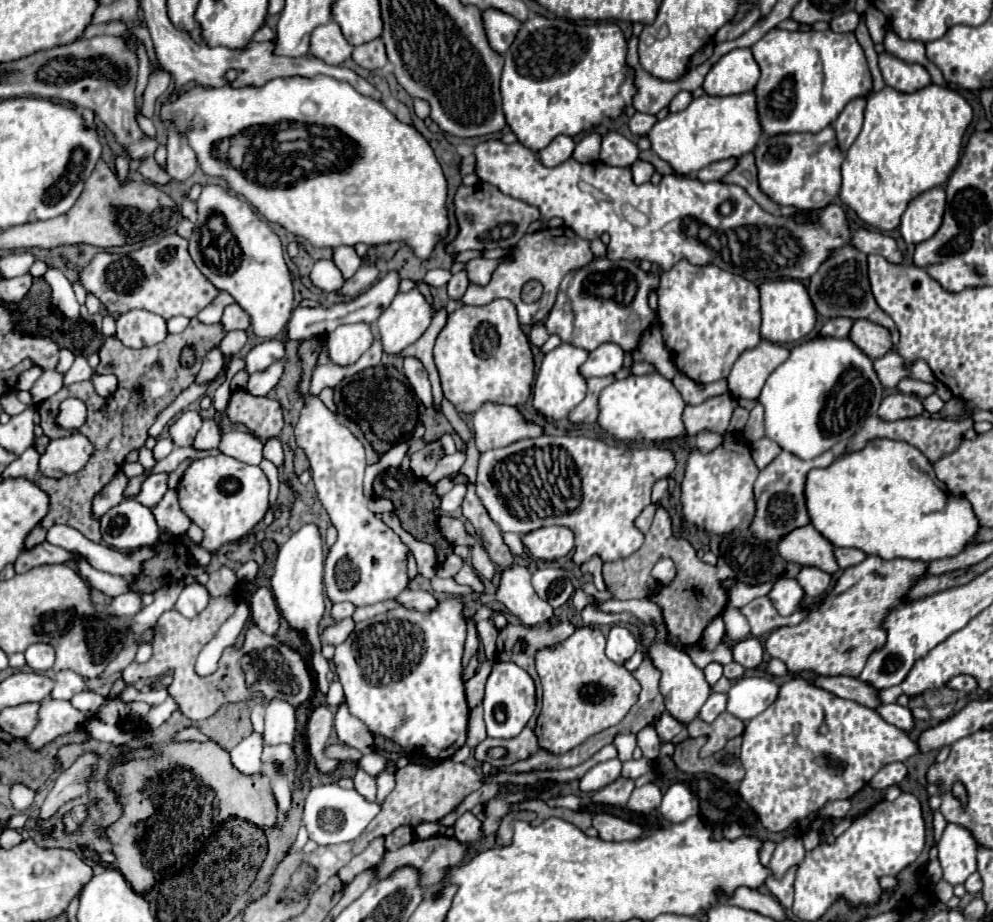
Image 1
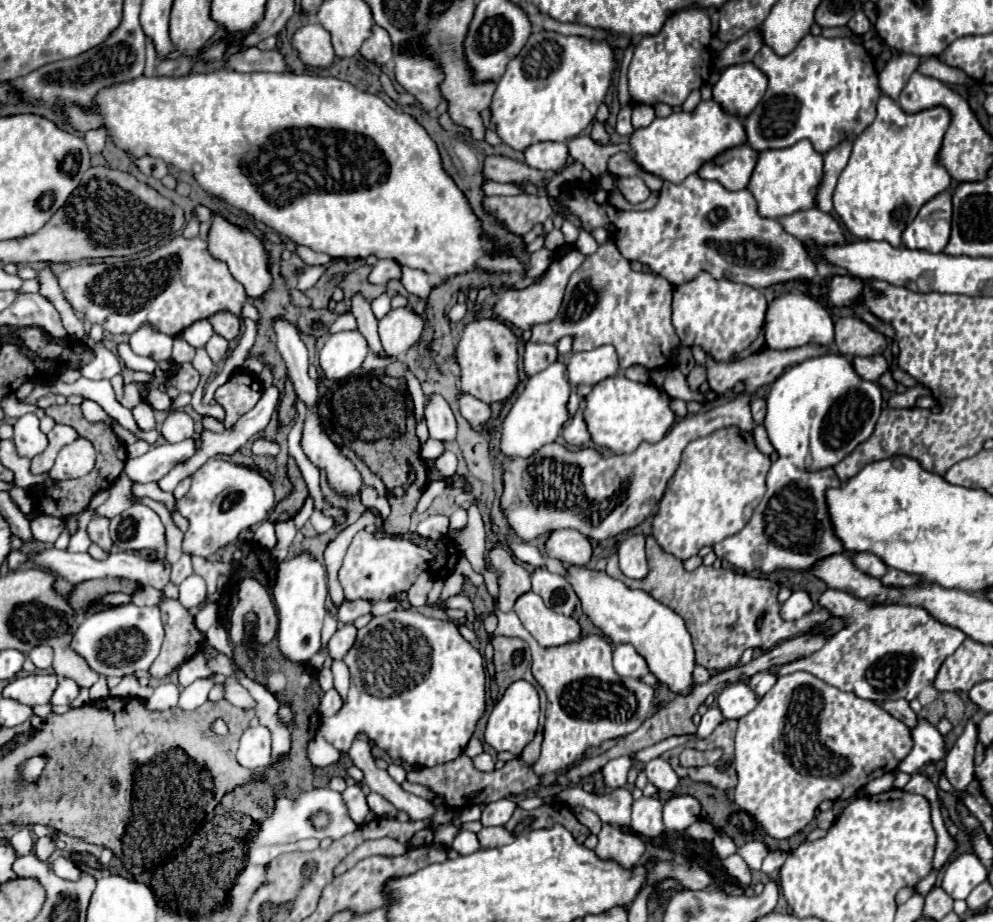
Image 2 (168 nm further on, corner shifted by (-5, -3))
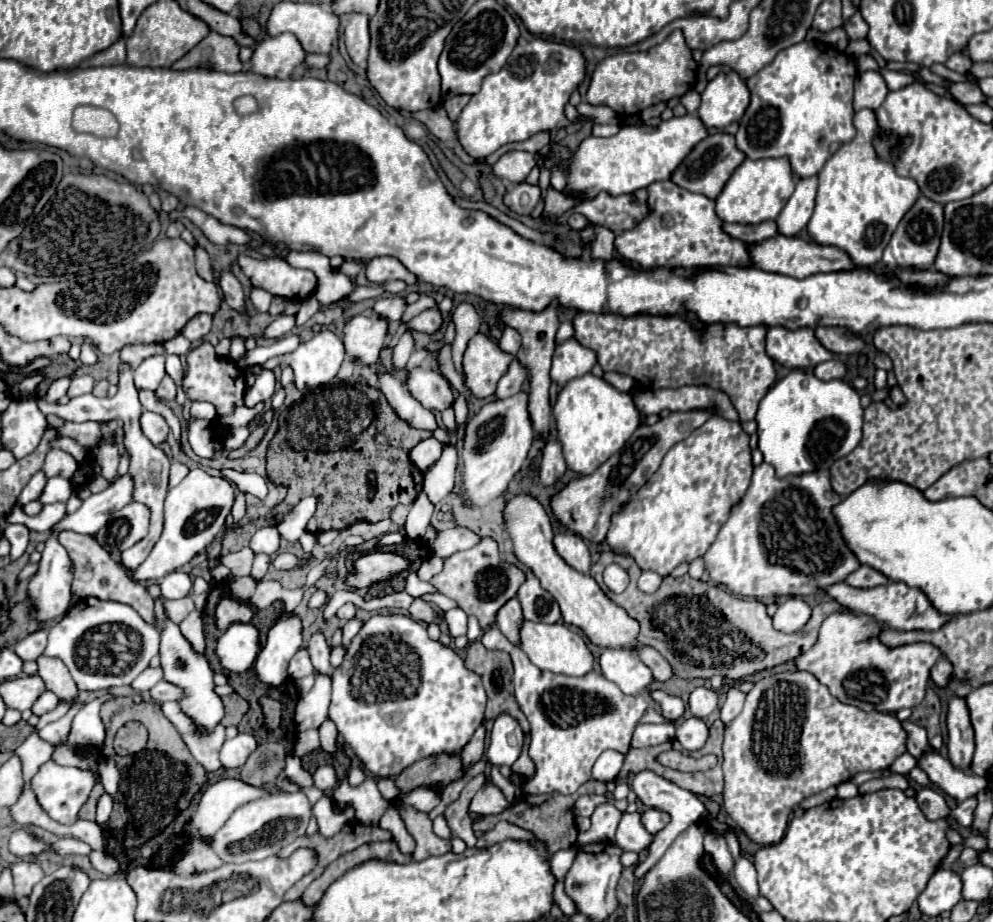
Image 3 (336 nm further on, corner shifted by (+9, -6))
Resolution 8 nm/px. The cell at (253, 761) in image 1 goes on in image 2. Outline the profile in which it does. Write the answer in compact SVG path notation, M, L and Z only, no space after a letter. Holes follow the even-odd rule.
M264 725L250 727L242 735L236 759L242 767L252 769L252 771L268 771L272 767L270 733L268 729L264 729Z

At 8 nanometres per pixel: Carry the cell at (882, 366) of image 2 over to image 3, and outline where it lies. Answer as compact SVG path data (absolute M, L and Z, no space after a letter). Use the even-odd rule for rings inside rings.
M834 358L828 362L822 362L818 366L814 366L812 374L818 376L820 380L834 380L834 378L842 378L846 372L846 364L842 358Z

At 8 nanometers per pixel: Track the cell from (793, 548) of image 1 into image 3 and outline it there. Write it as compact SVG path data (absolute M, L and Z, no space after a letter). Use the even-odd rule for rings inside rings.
M840 582L840 584L834 584L834 586L826 588L826 592L836 602L850 608L852 612L866 614L866 616L882 622L886 628L892 628L892 630L906 630L906 632L908 630L938 630L946 620L950 620L948 616L934 610L934 606L930 604L930 600L926 598L926 594L922 590L908 588L902 582L890 582L890 584L868 588L868 590L852 588L852 586Z

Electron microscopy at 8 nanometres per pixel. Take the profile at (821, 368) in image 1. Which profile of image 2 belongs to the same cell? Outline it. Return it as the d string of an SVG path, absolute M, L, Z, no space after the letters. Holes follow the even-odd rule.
M826 353L820 357L806 359L790 369L786 369L770 387L766 397L766 417L764 427L768 431L770 443L780 457L792 457L798 465L808 467L808 471L834 467L848 453L852 453L862 441L866 441L880 417L882 391L878 383L864 381L856 369L852 369L852 359L842 353Z

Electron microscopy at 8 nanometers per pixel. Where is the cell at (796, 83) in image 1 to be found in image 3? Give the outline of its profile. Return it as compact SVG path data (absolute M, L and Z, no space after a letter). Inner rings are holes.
M800 42L782 50L766 68L748 78L746 86L750 88L752 100L746 114L740 120L736 132L736 146L752 160L760 158L788 158L794 178L816 176L826 160L842 146L848 144L856 130L852 126L854 108L852 108L852 86L856 80L858 68L855 59L844 52L838 52L822 42Z

